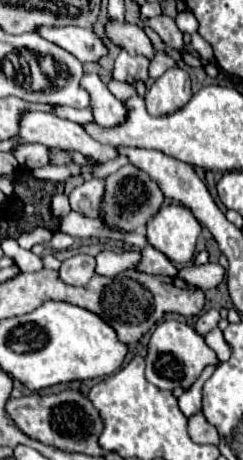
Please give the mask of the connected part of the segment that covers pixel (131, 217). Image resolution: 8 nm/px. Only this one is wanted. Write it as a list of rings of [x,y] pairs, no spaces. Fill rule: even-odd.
[[[126,164],[118,172],[106,178],[106,188],[102,198],[102,222],[106,228],[134,232],[140,226],[146,226],[158,214],[164,198],[166,196],[162,194],[160,186],[144,170],[138,170],[134,164]]]

